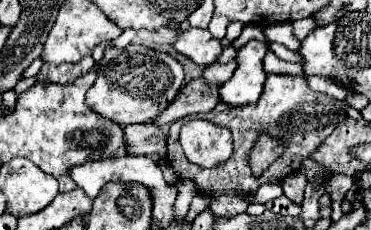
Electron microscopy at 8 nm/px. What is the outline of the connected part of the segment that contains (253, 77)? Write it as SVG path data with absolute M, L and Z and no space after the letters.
M249 41L241 47L237 55L237 71L235 75L221 85L221 103L227 107L243 107L255 103L263 91L265 71L263 71L263 55L269 51L265 43Z

